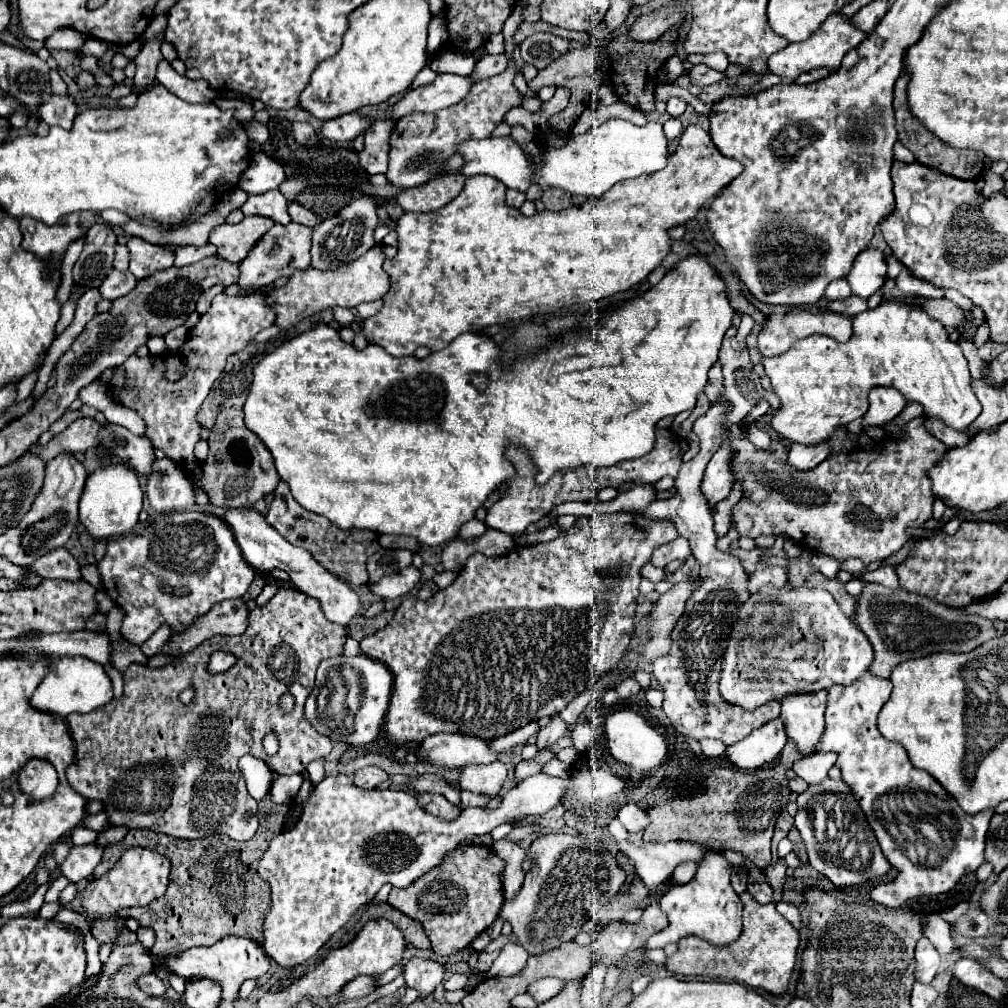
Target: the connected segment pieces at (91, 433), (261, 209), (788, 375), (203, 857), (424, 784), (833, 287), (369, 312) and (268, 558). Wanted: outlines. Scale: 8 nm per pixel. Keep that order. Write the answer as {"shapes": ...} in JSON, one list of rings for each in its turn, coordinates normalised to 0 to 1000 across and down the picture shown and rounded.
{"shapes":[[[[77,415],[63,429],[56,431],[46,442],[34,440],[28,448],[34,450],[34,452],[38,450],[38,454],[42,454],[44,458],[48,458],[50,454],[58,452],[63,446],[69,446],[69,448],[85,448],[87,444],[95,442],[97,423],[99,421],[93,415]]],[[[268,188],[262,192],[254,192],[254,194],[246,194],[246,198],[240,204],[242,214],[264,214],[270,216],[276,222],[286,222],[288,214],[284,208],[284,196],[278,192],[278,188]]],[[[883,298],[875,300],[871,306],[853,310],[845,315],[845,333],[841,339],[833,341],[821,333],[802,333],[788,339],[788,343],[784,343],[784,347],[778,351],[758,355],[756,363],[776,399],[764,421],[774,433],[792,440],[815,440],[831,425],[841,423],[849,415],[855,415],[861,407],[861,391],[869,383],[889,385],[899,395],[899,399],[915,401],[919,415],[933,417],[950,429],[956,429],[974,409],[974,403],[964,387],[960,357],[956,355],[952,343],[940,335],[935,319],[923,315],[915,304],[907,302]]],[[[264,788],[256,796],[256,812],[258,819],[246,835],[232,837],[222,827],[214,827],[200,833],[179,833],[169,831],[165,827],[155,827],[151,823],[129,823],[125,831],[117,837],[109,837],[103,843],[101,855],[95,859],[93,869],[105,867],[123,843],[129,839],[141,839],[155,843],[159,847],[165,847],[165,851],[171,853],[171,867],[169,867],[169,879],[157,895],[149,895],[147,899],[135,899],[119,903],[117,909],[135,911],[139,919],[147,919],[155,925],[155,937],[151,938],[151,946],[165,954],[173,948],[177,948],[183,942],[188,942],[192,938],[208,938],[214,937],[220,929],[244,929],[258,938],[262,937],[262,925],[260,917],[264,907],[268,905],[270,893],[268,893],[268,877],[262,875],[254,859],[260,851],[260,847],[266,841],[266,835],[274,831],[280,821],[286,808],[286,798],[274,798],[268,788]]],[[[421,768],[421,770],[413,770],[407,774],[405,778],[411,786],[435,786],[435,788],[440,788],[448,798],[454,798],[454,788],[456,784],[448,782],[440,772],[433,770],[433,768]]],[[[835,276],[835,278],[825,280],[825,282],[819,286],[819,292],[817,292],[817,294],[819,294],[821,298],[835,298],[835,296],[841,296],[843,292],[845,292],[845,288],[843,288],[839,276]]],[[[379,298],[359,300],[359,302],[355,302],[355,304],[353,304],[353,308],[355,308],[355,312],[357,312],[357,315],[359,315],[359,317],[363,317],[363,315],[371,313],[371,312],[373,312],[377,306],[379,306]]],[[[238,502],[238,504],[226,504],[222,510],[224,520],[230,524],[232,534],[240,546],[242,556],[258,569],[266,569],[272,563],[278,563],[282,567],[288,569],[290,577],[294,579],[294,583],[302,589],[308,589],[312,593],[317,595],[317,601],[323,609],[325,615],[337,619],[337,621],[345,621],[345,617],[355,609],[357,603],[357,595],[353,591],[353,587],[339,577],[337,573],[329,573],[329,569],[323,569],[323,565],[312,556],[312,552],[306,546],[294,544],[288,538],[284,538],[276,526],[272,526],[272,522],[268,522],[262,514],[262,510],[258,510],[252,502]]]]}

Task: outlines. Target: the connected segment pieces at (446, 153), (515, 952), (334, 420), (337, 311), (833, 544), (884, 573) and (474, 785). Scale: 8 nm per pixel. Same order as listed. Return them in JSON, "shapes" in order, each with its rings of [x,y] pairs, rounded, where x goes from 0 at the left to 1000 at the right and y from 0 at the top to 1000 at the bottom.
{"shapes":[[[[508,62],[502,67],[502,71],[482,77],[482,79],[474,79],[458,101],[444,105],[440,109],[435,109],[431,113],[409,111],[397,117],[387,137],[387,161],[385,161],[385,171],[383,171],[387,183],[401,185],[401,187],[423,183],[431,173],[437,173],[437,163],[450,153],[452,143],[464,137],[486,135],[490,125],[498,121],[500,113],[508,105],[516,105],[518,95],[508,83],[512,71],[514,67]]],[[[506,935],[498,940],[496,948],[490,952],[490,956],[484,962],[484,968],[510,968],[514,966],[525,950],[525,945],[514,935]]],[[[687,252],[673,260],[659,276],[635,292],[629,298],[623,298],[607,308],[603,308],[595,317],[581,313],[571,319],[560,333],[550,337],[550,343],[538,345],[532,351],[514,353],[510,359],[502,361],[498,357],[498,345],[486,333],[476,329],[456,331],[446,343],[438,349],[429,349],[423,355],[387,353],[379,343],[365,341],[361,347],[355,347],[351,341],[345,341],[337,335],[335,327],[325,321],[315,321],[310,327],[296,331],[294,335],[278,341],[274,347],[264,351],[250,367],[250,383],[246,395],[242,399],[242,421],[248,429],[252,429],[260,440],[272,452],[274,466],[282,478],[286,478],[290,492],[302,502],[306,508],[327,514],[337,526],[369,526],[373,530],[391,530],[391,532],[409,532],[417,540],[437,542],[448,534],[452,534],[458,520],[470,514],[472,506],[480,500],[480,496],[502,476],[510,474],[514,468],[510,460],[502,454],[506,442],[522,446],[532,462],[530,476],[540,480],[554,466],[573,464],[573,462],[609,462],[617,456],[637,454],[649,444],[651,438],[651,421],[661,413],[671,413],[679,407],[687,407],[690,401],[690,393],[698,387],[702,379],[702,367],[712,357],[712,347],[716,343],[718,331],[726,321],[728,306],[722,300],[720,280],[712,272],[712,268],[700,258],[698,252]]],[[[332,305],[330,306],[330,313],[334,318],[339,318],[343,314],[343,319],[335,319],[337,323],[347,323],[353,317],[353,313],[345,306]]],[[[911,413],[899,421],[895,435],[879,435],[863,446],[847,446],[843,450],[831,450],[819,454],[806,466],[794,468],[780,460],[782,444],[774,438],[766,438],[762,446],[748,444],[742,437],[728,437],[728,472],[738,478],[736,496],[726,506],[726,516],[736,532],[752,534],[754,530],[778,530],[792,538],[792,542],[804,542],[810,550],[825,552],[831,560],[853,554],[859,562],[865,558],[875,558],[877,554],[889,550],[899,538],[905,538],[901,526],[917,522],[925,514],[925,476],[919,466],[929,462],[935,452],[942,446],[937,438],[931,438],[919,423],[919,415]]],[[[877,562],[877,563],[869,563],[869,565],[863,565],[863,567],[857,567],[855,575],[869,577],[869,579],[875,579],[875,581],[885,583],[885,585],[891,583],[891,571],[887,571],[887,562]]],[[[488,756],[484,760],[468,758],[468,760],[458,762],[456,782],[470,788],[482,788],[486,792],[492,792],[498,784],[502,770],[504,766],[498,756]]]]}

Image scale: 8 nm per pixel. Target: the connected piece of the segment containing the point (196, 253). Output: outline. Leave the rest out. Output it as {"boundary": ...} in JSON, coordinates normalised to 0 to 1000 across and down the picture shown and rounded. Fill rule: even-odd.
{"boundary":[[[202,242],[202,244],[181,244],[175,248],[175,260],[173,264],[185,264],[185,262],[192,262],[198,260],[206,254],[214,252],[214,244],[210,242]]]}

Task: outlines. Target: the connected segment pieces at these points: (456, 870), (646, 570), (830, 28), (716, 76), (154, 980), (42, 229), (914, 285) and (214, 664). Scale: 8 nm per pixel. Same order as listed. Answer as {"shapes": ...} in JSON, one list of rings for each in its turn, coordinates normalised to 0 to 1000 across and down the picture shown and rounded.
{"shapes":[[[[456,839],[444,845],[433,861],[425,863],[405,881],[389,881],[385,897],[403,909],[419,915],[429,942],[446,948],[468,937],[494,909],[500,897],[496,865],[500,855],[482,839]]],[[[641,560],[641,562],[637,563],[637,571],[639,571],[641,575],[645,575],[647,579],[653,579],[653,577],[659,575],[659,565],[655,565],[655,563],[647,562],[647,560]]],[[[827,12],[819,18],[819,22],[815,24],[815,28],[812,32],[806,34],[806,38],[798,40],[798,42],[786,42],[782,44],[778,50],[766,54],[762,58],[762,69],[766,73],[776,75],[780,81],[788,81],[788,77],[792,77],[792,73],[808,69],[808,67],[821,67],[821,69],[829,69],[835,62],[835,58],[839,56],[839,52],[847,46],[851,46],[853,42],[857,42],[861,38],[861,34],[857,30],[853,30],[845,18],[837,16],[835,12]]],[[[698,63],[688,65],[686,68],[684,75],[687,83],[690,83],[690,85],[694,85],[694,87],[698,87],[698,85],[702,85],[702,83],[708,83],[708,81],[712,81],[712,79],[718,77],[716,71],[710,71],[710,69],[706,69],[706,67],[698,65]]],[[[145,966],[137,972],[137,978],[149,986],[149,988],[163,988],[165,986],[165,976],[155,968],[155,966]]],[[[73,210],[62,214],[54,224],[48,224],[32,216],[22,216],[20,218],[22,246],[34,250],[50,266],[60,268],[67,244],[83,236],[89,224],[97,220],[97,214],[99,212],[93,210]]],[[[895,268],[893,274],[887,278],[889,284],[893,288],[897,288],[899,292],[907,292],[907,294],[915,294],[915,296],[927,296],[927,282],[923,282],[921,278],[909,276],[907,272],[903,272],[903,268]]],[[[212,647],[210,653],[208,653],[208,665],[210,665],[210,667],[222,667],[222,665],[226,665],[232,657],[234,657],[234,653],[232,653],[230,649]]]]}

